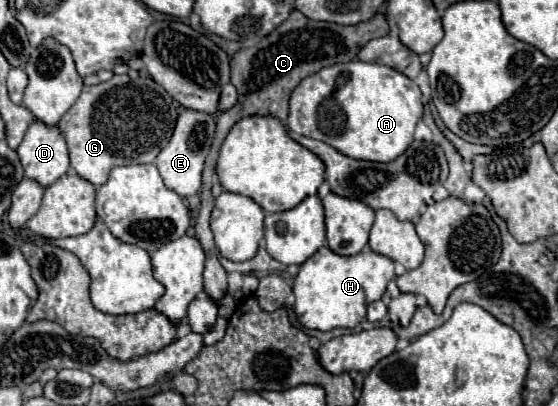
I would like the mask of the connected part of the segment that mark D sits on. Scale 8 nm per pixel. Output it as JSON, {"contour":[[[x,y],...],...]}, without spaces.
{"contour":[[[38,121],[30,125],[16,153],[24,167],[24,175],[44,189],[60,179],[70,167],[68,149],[58,127],[42,127]]]}

